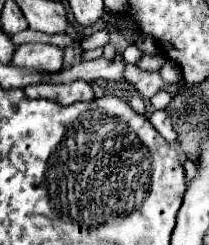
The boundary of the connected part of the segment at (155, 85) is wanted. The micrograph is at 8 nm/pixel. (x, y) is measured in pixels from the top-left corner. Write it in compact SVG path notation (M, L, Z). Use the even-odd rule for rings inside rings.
M127 65L127 71L125 71L125 79L129 85L133 85L133 89L147 101L151 99L159 89L169 89L171 95L177 93L181 81L175 81L171 85L167 85L159 73L151 73L151 71L143 71L135 65Z

